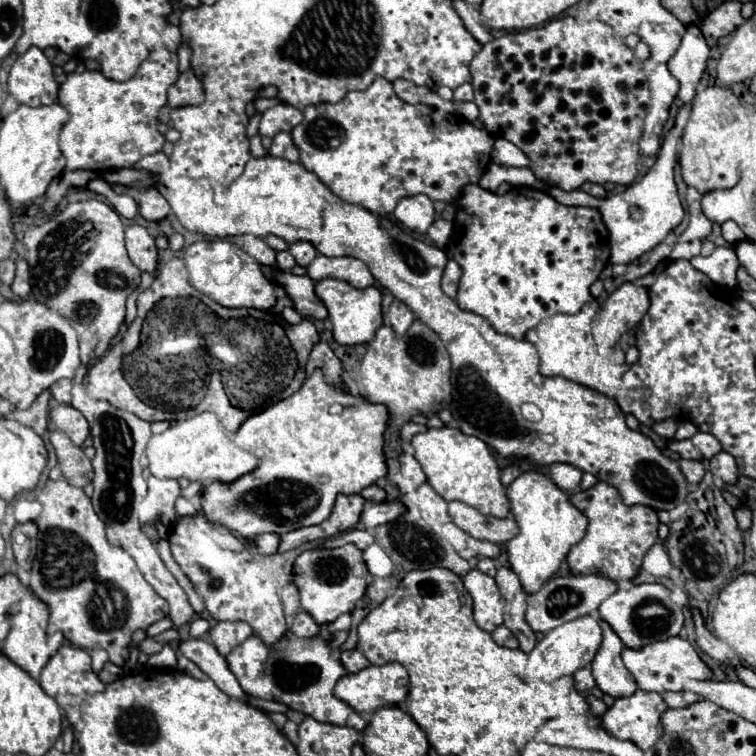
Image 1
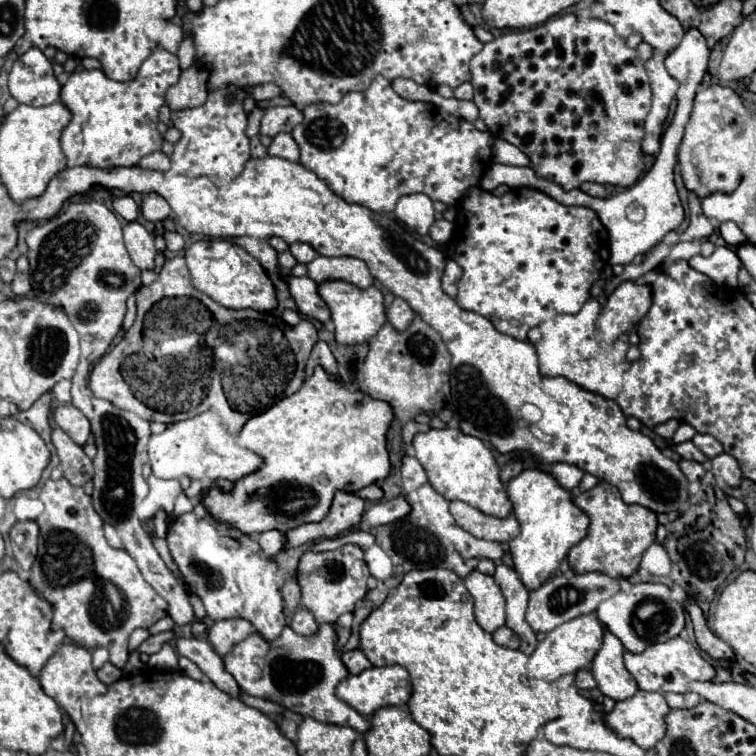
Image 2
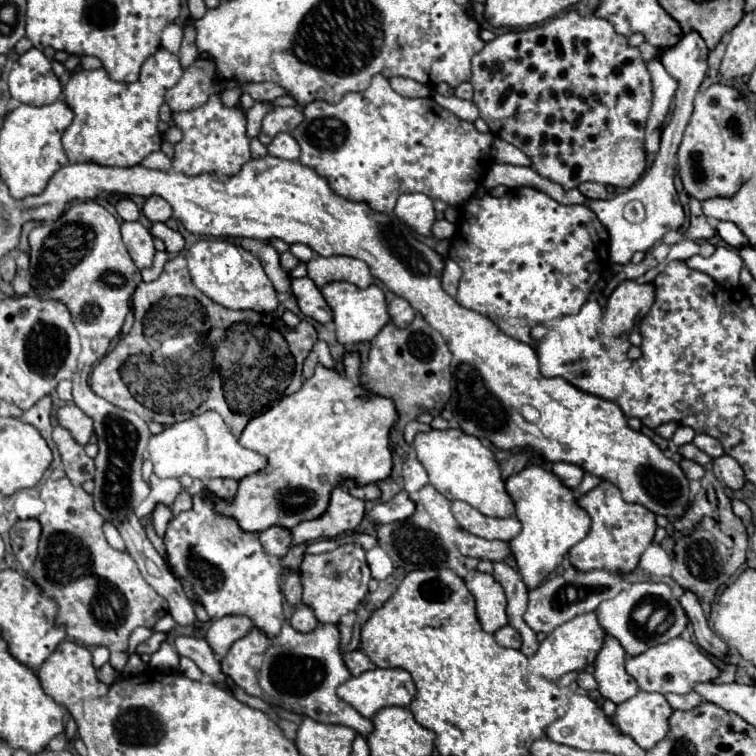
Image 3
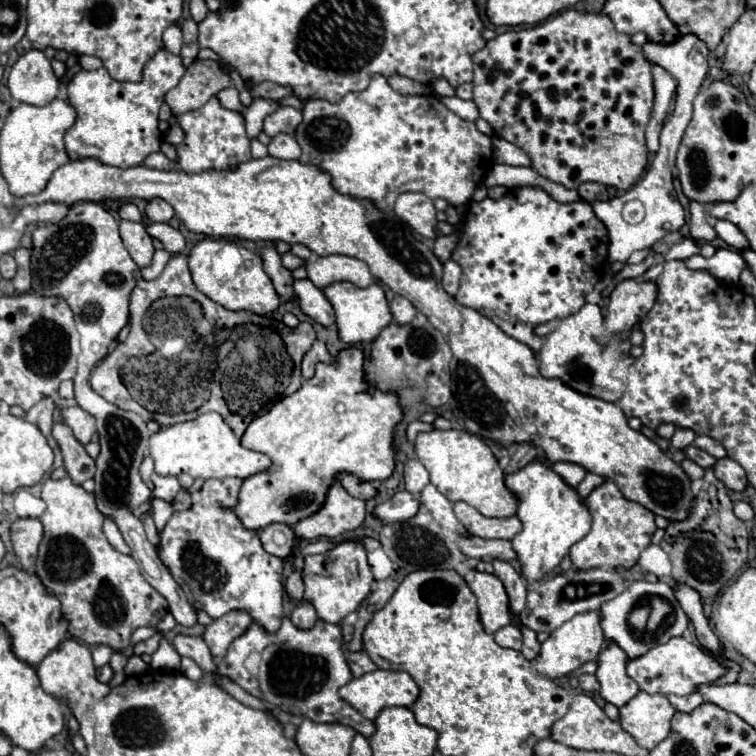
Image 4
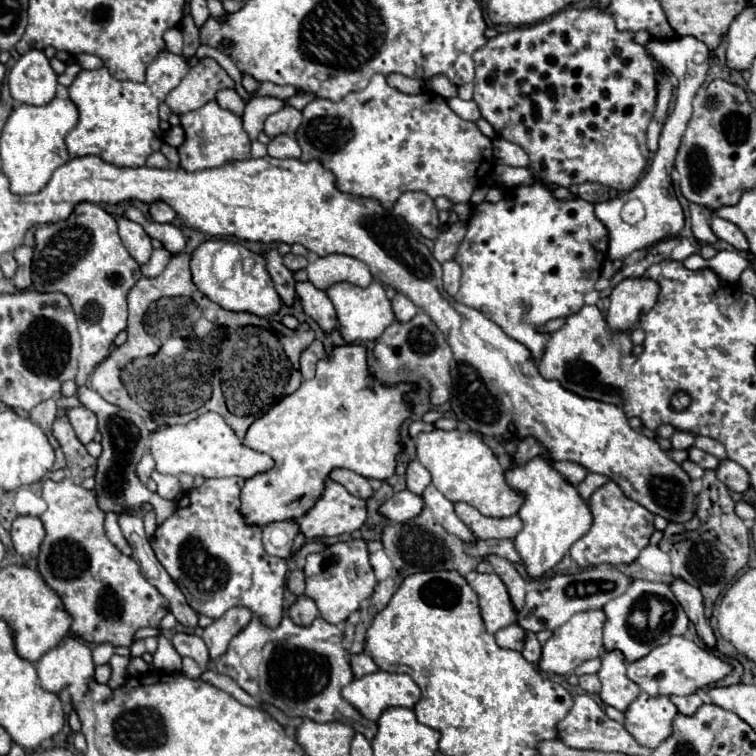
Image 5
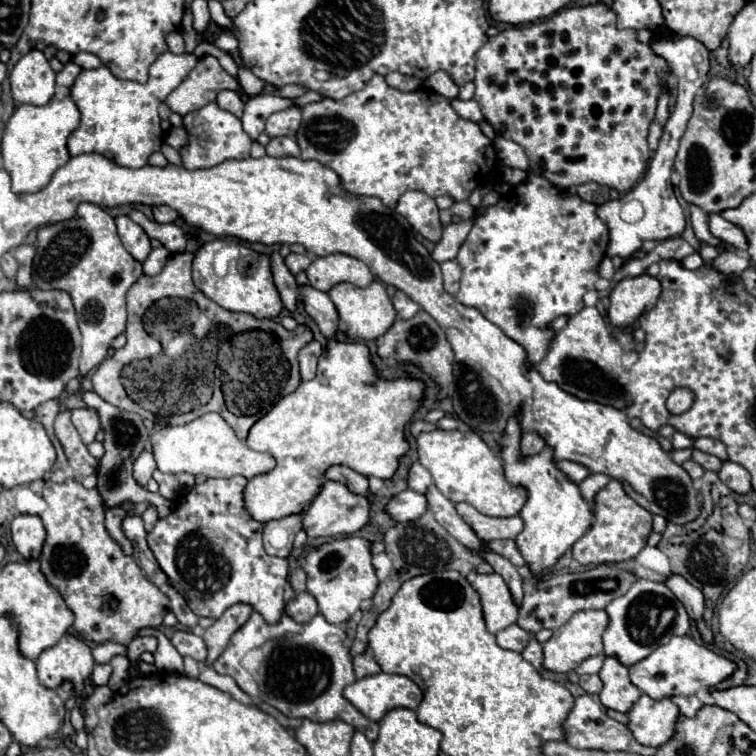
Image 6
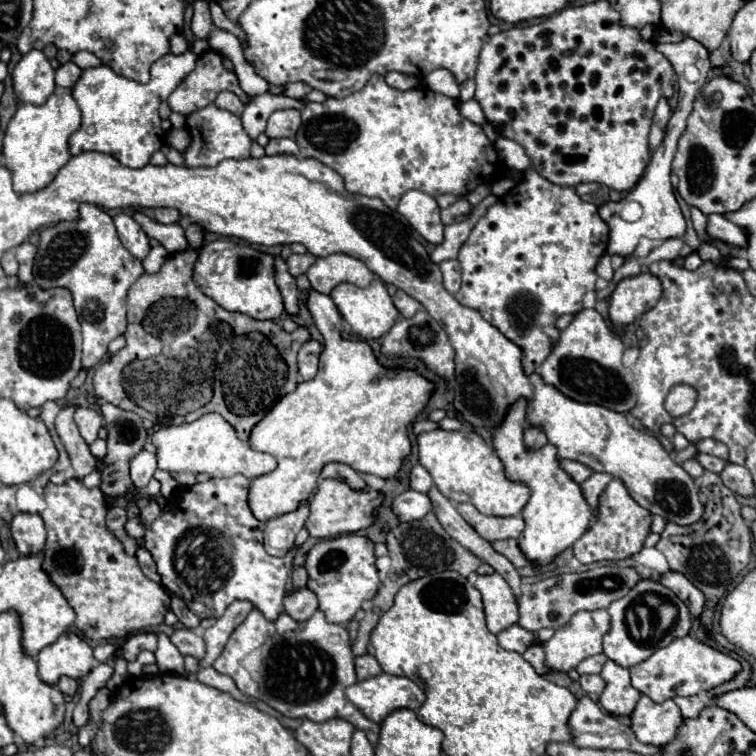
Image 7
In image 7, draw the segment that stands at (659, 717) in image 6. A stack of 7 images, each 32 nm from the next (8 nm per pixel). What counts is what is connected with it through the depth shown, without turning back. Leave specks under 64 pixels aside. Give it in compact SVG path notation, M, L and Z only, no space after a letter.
M642 696L638 700L630 718L636 738L644 744L654 746L664 746L672 742L680 724L684 724L684 716L680 708L676 708L674 700L656 704L648 696Z

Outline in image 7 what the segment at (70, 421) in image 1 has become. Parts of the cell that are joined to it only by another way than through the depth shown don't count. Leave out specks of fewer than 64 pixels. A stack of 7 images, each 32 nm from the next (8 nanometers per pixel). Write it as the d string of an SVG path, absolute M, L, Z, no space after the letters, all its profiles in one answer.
M78 408L76 414L74 414L74 420L76 420L78 428L80 428L82 438L88 444L92 444L98 438L98 432L100 432L100 428L104 424L100 412L98 410L92 410L92 408Z

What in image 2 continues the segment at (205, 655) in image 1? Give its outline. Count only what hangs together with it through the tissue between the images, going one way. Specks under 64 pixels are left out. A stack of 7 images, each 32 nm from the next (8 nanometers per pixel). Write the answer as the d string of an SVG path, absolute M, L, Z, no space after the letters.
M192 636L192 638L178 638L176 640L176 650L180 656L190 658L220 690L238 696L240 688L236 680L224 670L222 658L214 652L208 640L204 636Z

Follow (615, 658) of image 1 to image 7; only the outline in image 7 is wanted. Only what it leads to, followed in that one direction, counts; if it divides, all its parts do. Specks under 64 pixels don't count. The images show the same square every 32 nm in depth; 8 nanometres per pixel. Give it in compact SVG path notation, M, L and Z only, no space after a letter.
M608 660L600 676L606 680L606 688L600 694L602 708L612 716L630 716L638 704L640 692L632 688L628 670Z

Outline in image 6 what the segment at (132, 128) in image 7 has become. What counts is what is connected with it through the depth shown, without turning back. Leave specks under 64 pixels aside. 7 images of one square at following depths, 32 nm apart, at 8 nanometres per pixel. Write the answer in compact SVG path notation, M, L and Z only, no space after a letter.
M164 52L150 66L146 84L120 80L106 66L94 70L82 70L74 86L70 88L70 96L74 98L82 114L80 126L68 138L70 156L98 152L126 168L146 166L150 154L160 150L165 139L165 132L160 128L158 106L180 84L180 80L188 76L188 72L196 66L196 62L198 58L188 52L180 56Z

